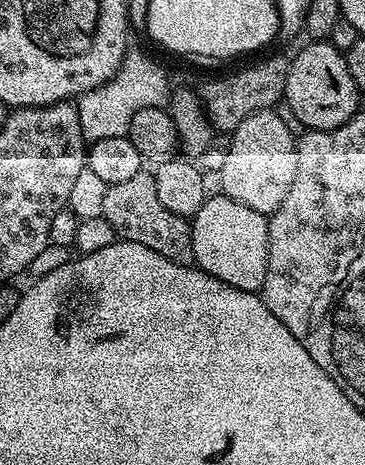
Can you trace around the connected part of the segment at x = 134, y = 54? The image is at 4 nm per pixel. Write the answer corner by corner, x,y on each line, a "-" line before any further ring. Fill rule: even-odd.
135,49
128,51
119,72
109,83
84,93
78,99
78,117
84,139
93,142
126,135
133,115
138,110
164,105
170,90
164,70
153,59

